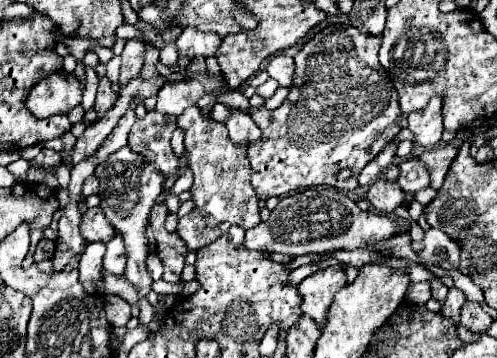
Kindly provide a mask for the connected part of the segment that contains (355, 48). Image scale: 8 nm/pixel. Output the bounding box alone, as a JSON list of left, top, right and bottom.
[247,26,401,200]

